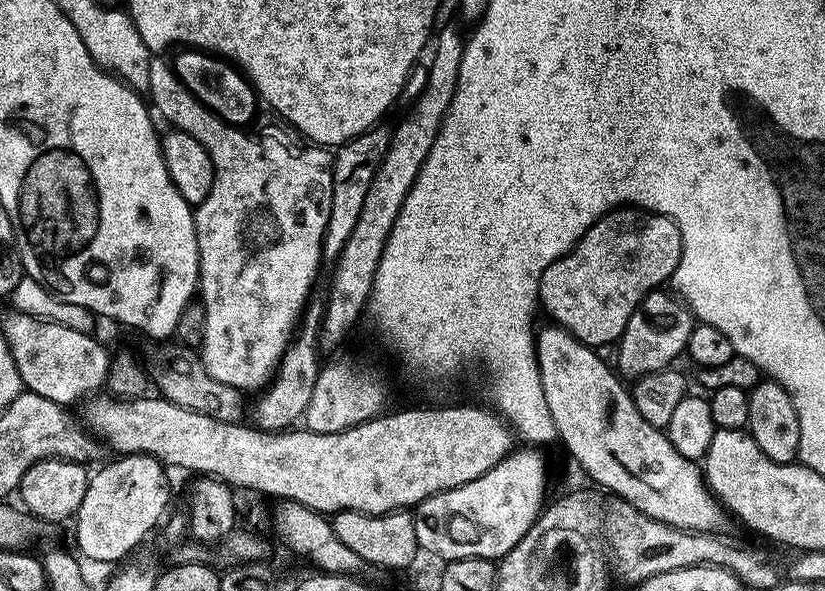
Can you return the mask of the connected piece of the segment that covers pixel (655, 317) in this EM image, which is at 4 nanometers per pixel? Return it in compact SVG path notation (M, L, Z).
M664 290L648 293L630 322L626 322L626 330L620 335L620 353L614 359L619 375L624 378L639 378L651 372L663 372L679 352L683 353L687 349L693 327L692 313L675 295L667 296Z

